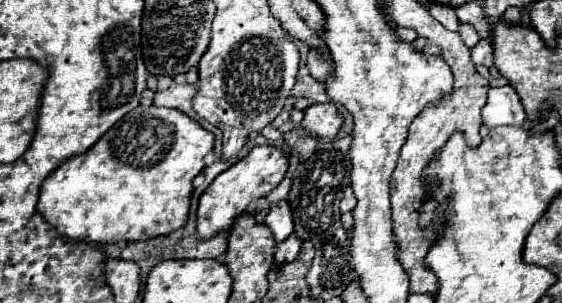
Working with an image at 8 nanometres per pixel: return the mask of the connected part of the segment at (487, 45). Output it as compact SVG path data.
M481 39L473 49L471 49L471 61L479 67L491 67L493 65L493 47L491 47L491 39Z

